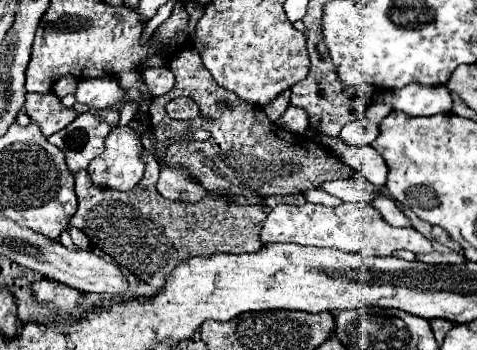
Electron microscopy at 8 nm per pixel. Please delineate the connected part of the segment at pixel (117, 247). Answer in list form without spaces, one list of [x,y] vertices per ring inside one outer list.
[[[145,148],[142,151],[142,159],[146,164],[145,174],[132,192],[96,188],[90,180],[90,174],[86,170],[80,170],[76,174],[78,210],[72,216],[70,226],[76,226],[86,232],[86,236],[96,248],[110,254],[120,266],[128,268],[142,282],[152,284],[158,290],[166,284],[170,272],[190,258],[258,252],[264,246],[260,240],[260,230],[266,220],[264,206],[274,208],[278,204],[306,204],[306,198],[302,194],[266,196],[262,198],[262,204],[256,206],[234,206],[220,198],[204,198],[196,204],[172,202],[162,198],[156,190],[156,159]]]

